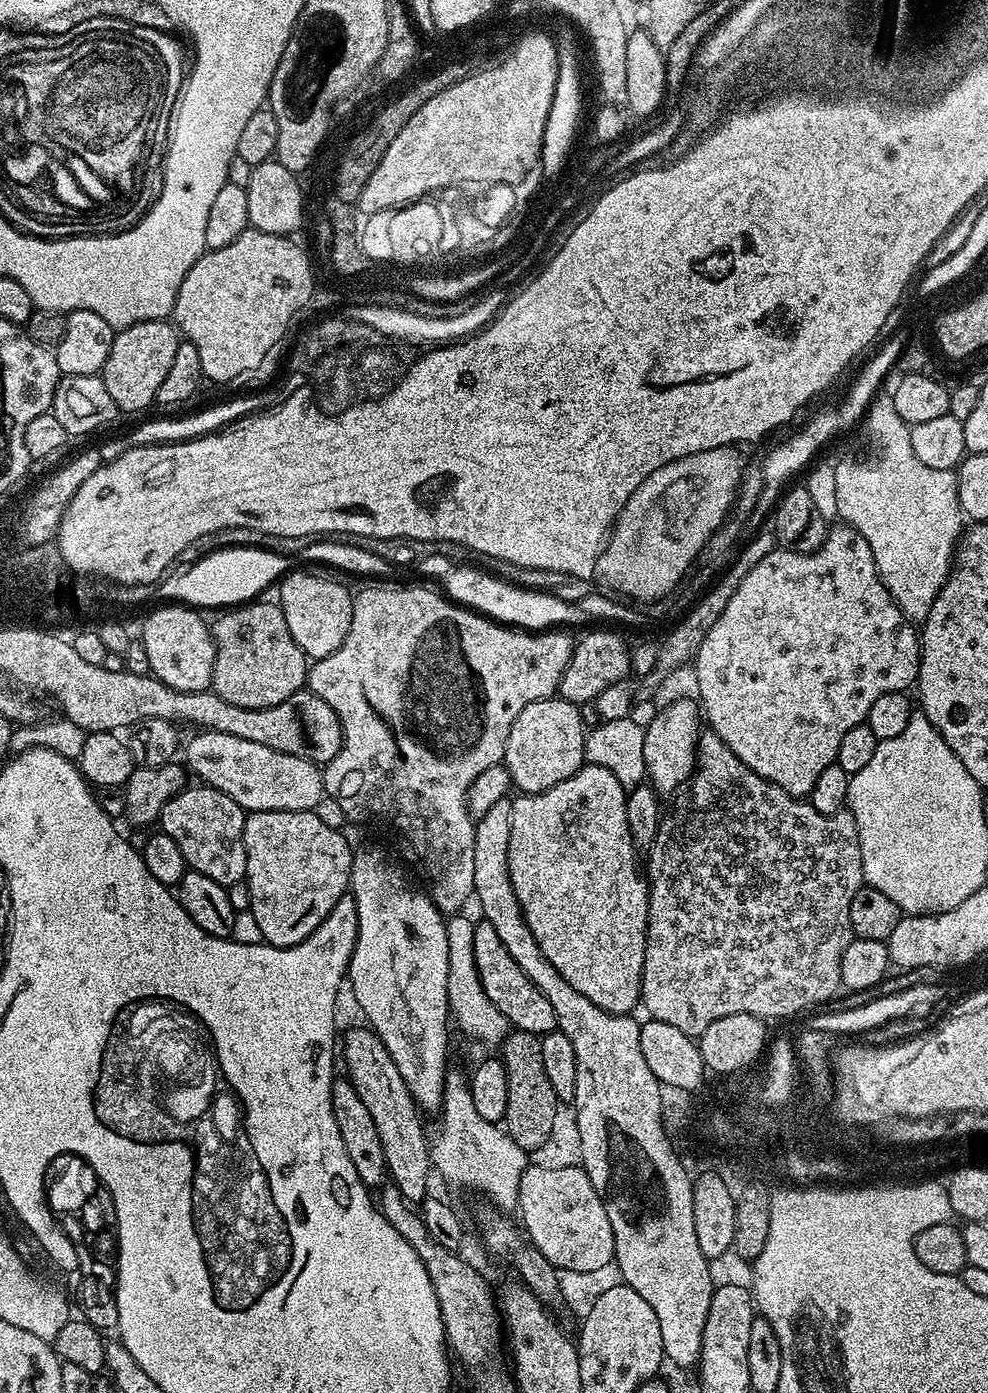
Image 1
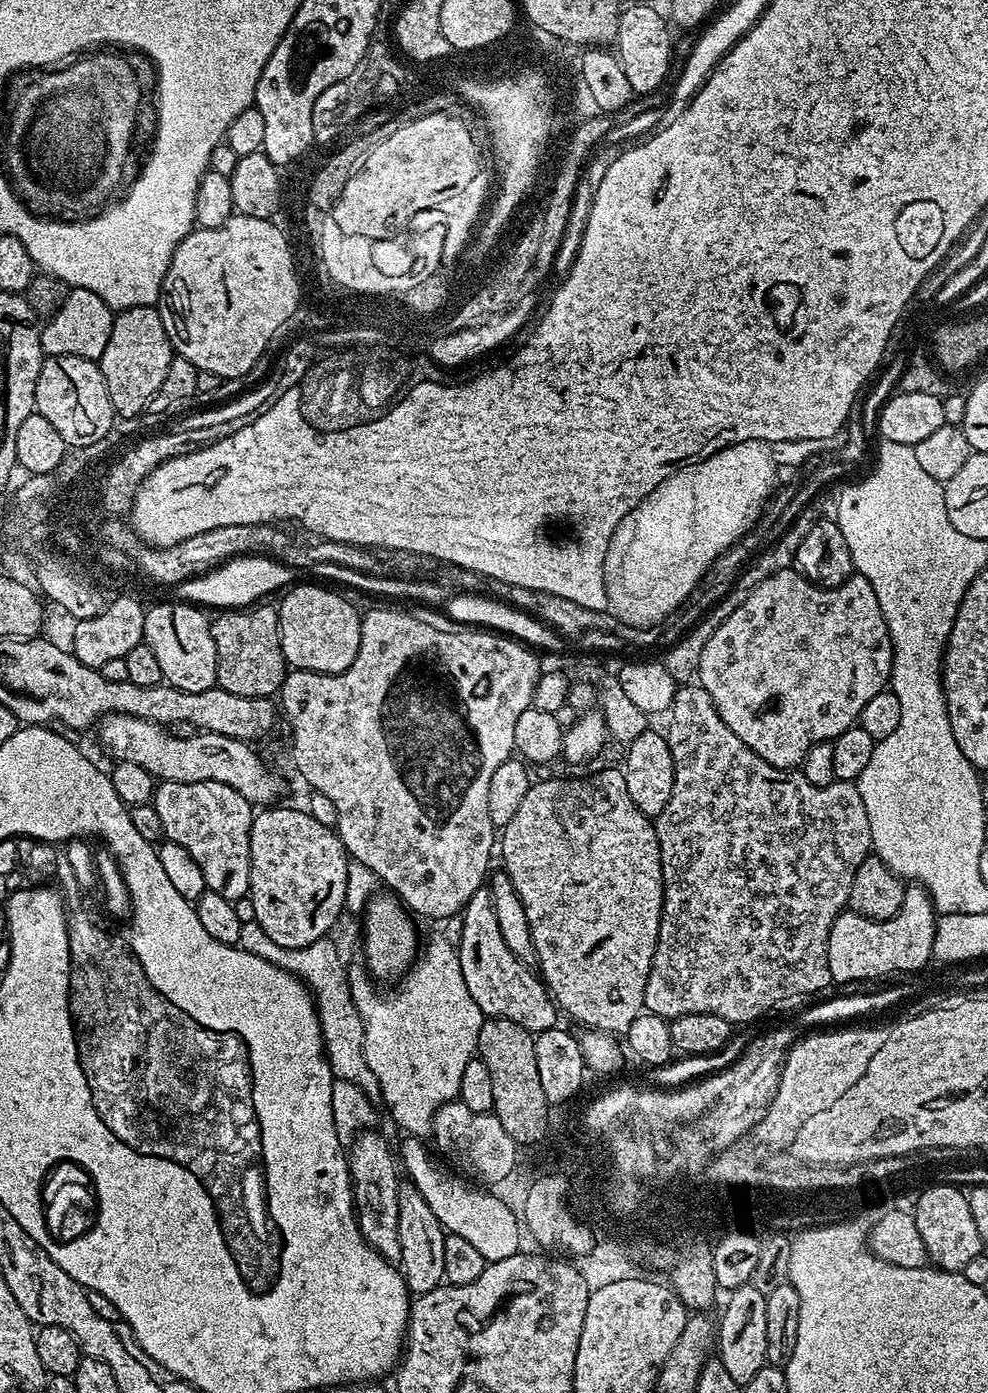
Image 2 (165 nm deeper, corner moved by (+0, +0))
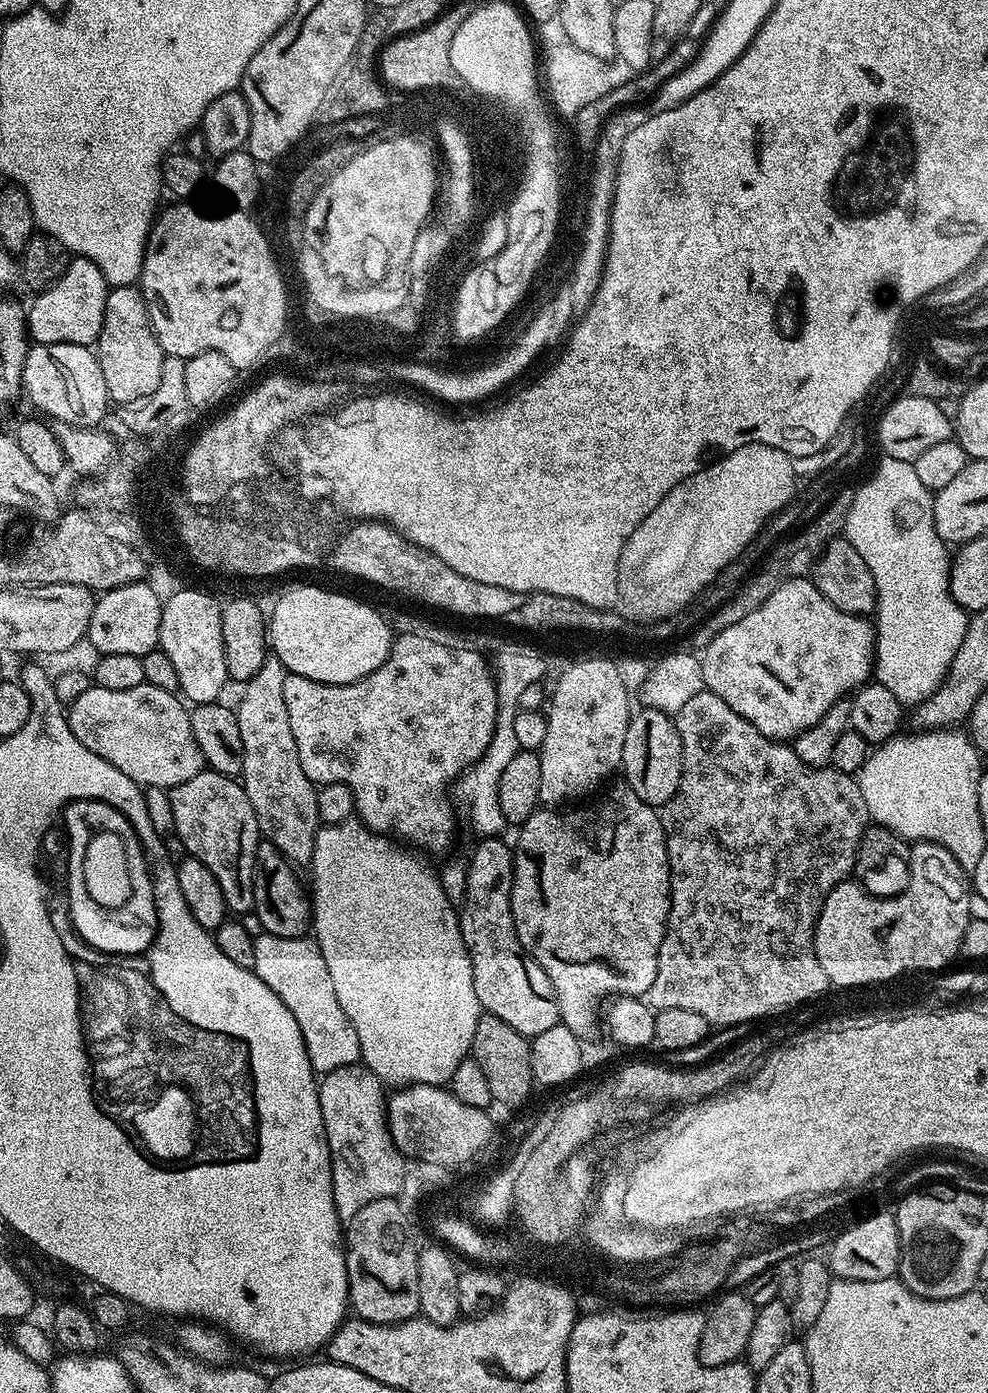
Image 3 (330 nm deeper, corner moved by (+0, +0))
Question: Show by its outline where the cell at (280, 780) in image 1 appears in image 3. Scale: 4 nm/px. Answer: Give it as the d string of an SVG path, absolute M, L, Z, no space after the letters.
M146 683L134 686L134 690L117 692L91 686L67 705L66 715L74 738L86 750L94 750L94 754L118 766L126 778L144 788L171 790L206 768L202 750L194 742L189 709L164 712L164 704L175 700L178 700L177 693L158 690L158 686Z

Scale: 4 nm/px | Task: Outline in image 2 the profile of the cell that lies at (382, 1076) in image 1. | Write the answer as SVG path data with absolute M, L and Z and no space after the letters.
M411 1182L401 1183L398 1190L398 1242L400 1258L398 1267L404 1274L407 1291L412 1294L429 1292L445 1283L444 1257L446 1231L429 1203Z

